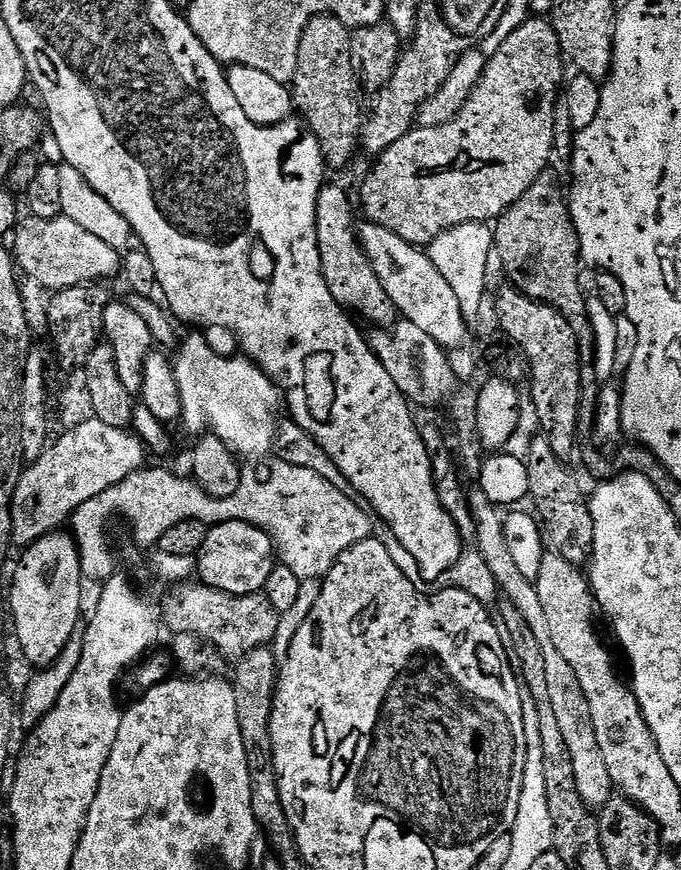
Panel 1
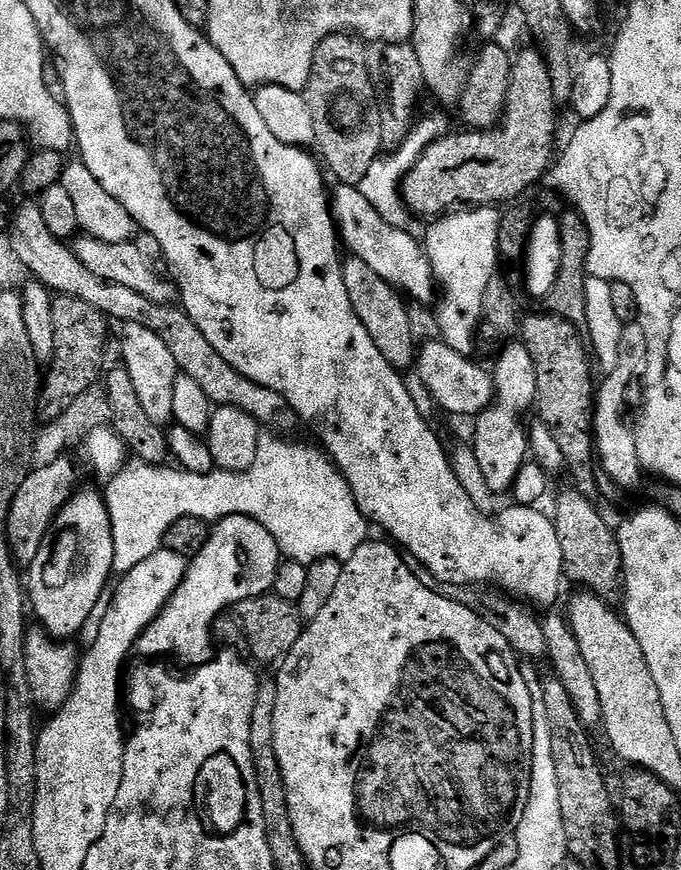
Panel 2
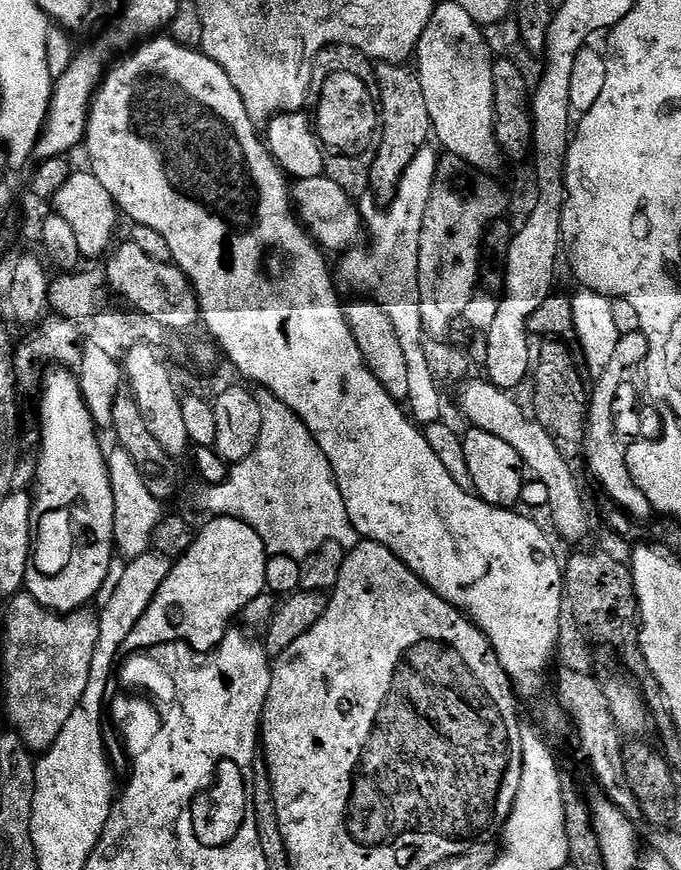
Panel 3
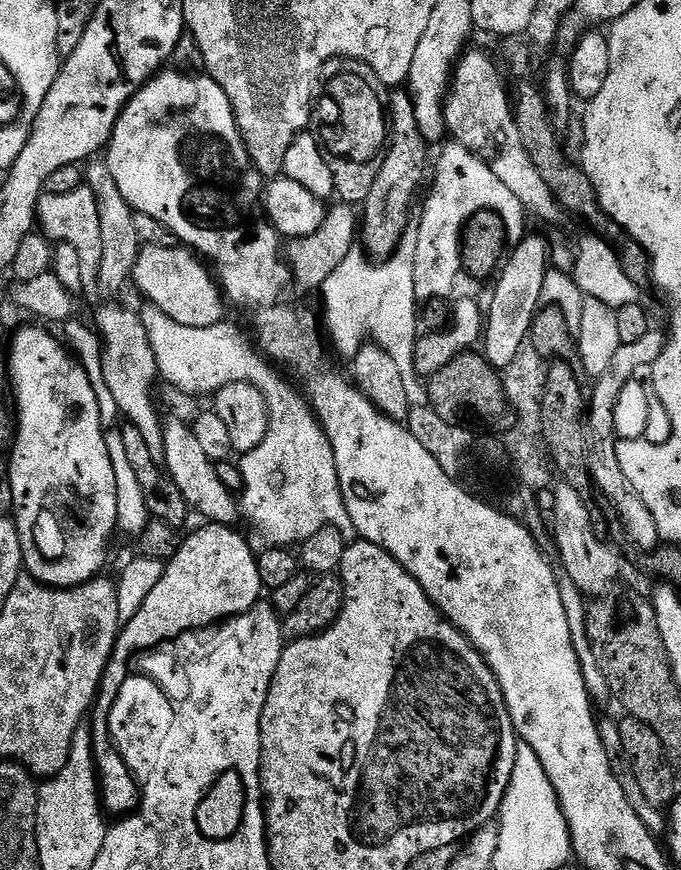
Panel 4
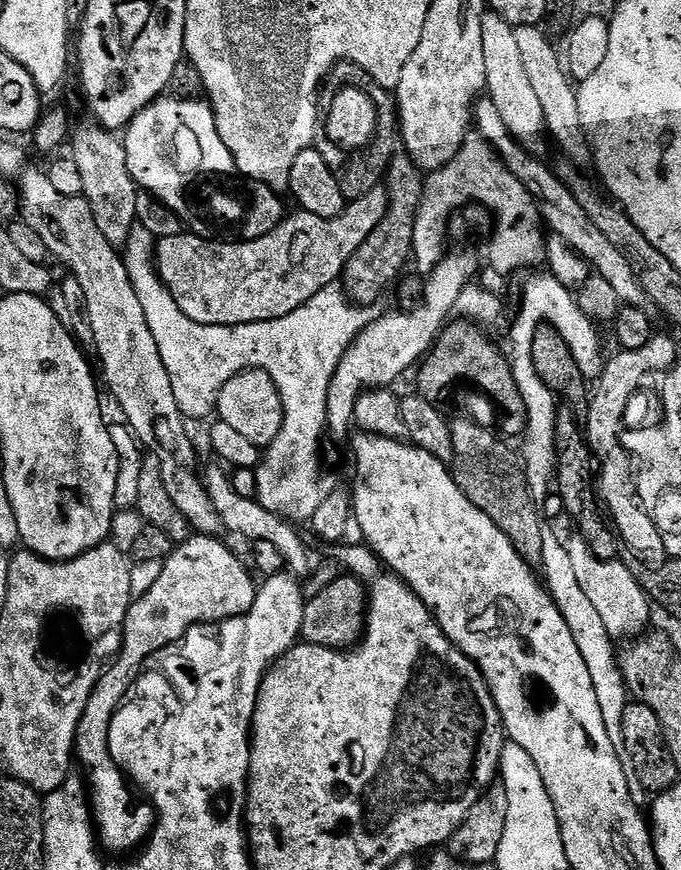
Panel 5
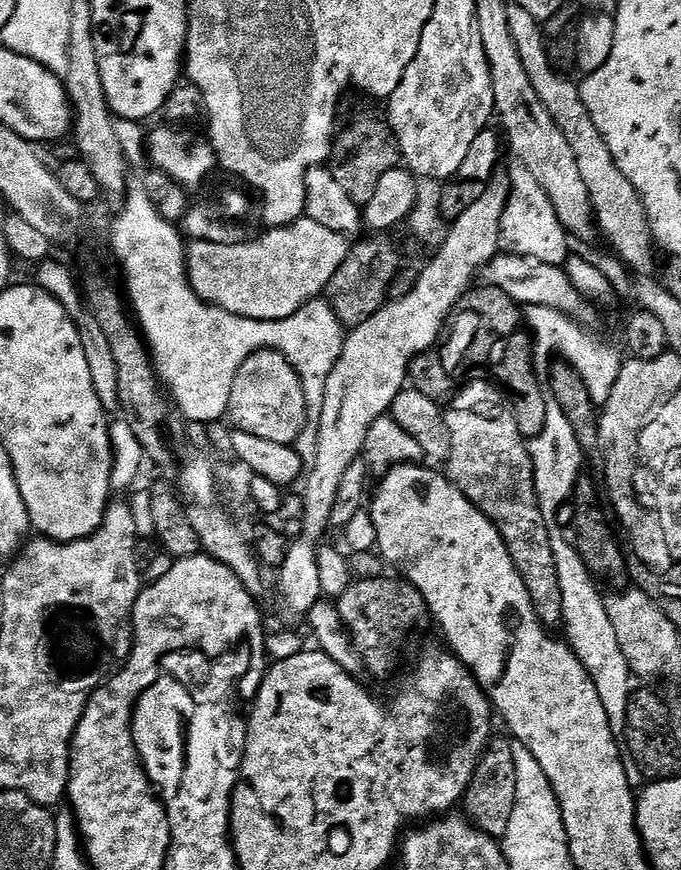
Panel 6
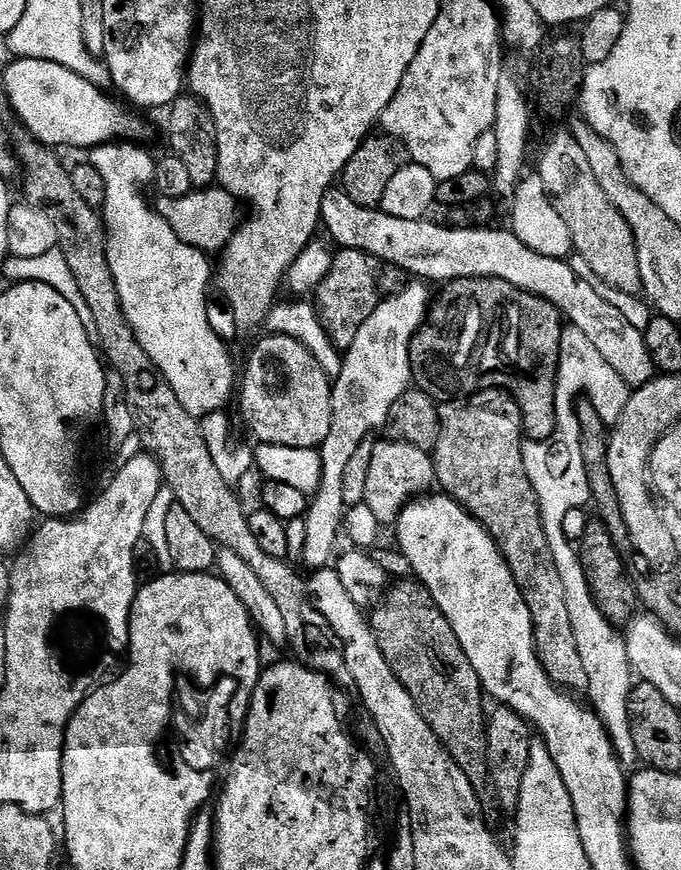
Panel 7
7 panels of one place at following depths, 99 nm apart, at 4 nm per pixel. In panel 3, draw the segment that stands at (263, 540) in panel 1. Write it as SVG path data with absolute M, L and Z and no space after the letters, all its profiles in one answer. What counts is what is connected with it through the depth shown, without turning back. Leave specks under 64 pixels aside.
M217 516L209 519L209 524L204 529L195 533L195 540L188 550L171 565L169 576L162 582L161 588L158 590L156 597L150 602L150 606L146 610L146 614L142 614L142 618L138 618L138 626L134 626L134 630L130 630L130 635L126 637L126 642L122 642L120 648L136 648L136 644L156 644L156 640L172 640L172 636L184 636L184 640L192 640L192 644L196 644L197 654L207 654L220 644L225 632L229 631L232 619L243 610L247 604L252 604L259 598L260 592L265 591L264 583L266 582L266 562L270 553L264 546L262 538L255 532L246 522L235 520L233 517Z

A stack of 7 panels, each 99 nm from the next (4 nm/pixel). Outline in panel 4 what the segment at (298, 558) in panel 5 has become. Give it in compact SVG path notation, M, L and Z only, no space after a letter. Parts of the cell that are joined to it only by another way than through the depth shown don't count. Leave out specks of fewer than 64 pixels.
M176 418L170 421L167 419L164 424L163 448L165 471L182 492L189 509L195 513L197 511L209 523L235 525L237 518L240 518L239 503L222 482L219 467L205 454L193 429Z

